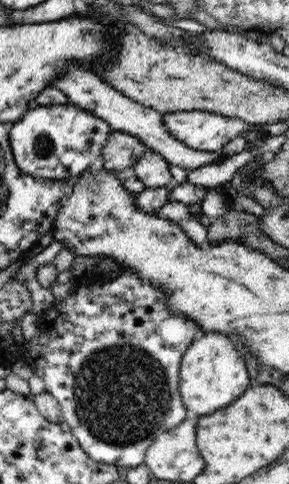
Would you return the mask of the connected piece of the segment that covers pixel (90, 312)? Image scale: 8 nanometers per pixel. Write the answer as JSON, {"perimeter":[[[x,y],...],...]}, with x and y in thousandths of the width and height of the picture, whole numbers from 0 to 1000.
{"perimeter":[[[446,552],[412,560],[401,572],[367,576],[349,576],[332,558],[322,558],[304,566],[256,574],[239,603],[215,618],[190,620],[176,634],[152,643],[135,655],[135,669],[131,686],[104,698],[97,709],[93,744],[118,773],[149,783],[159,808],[201,829],[221,870],[239,876],[249,897],[308,948],[405,967],[474,965],[474,961],[498,957],[502,934],[547,899],[612,882],[664,862],[619,808],[619,767],[626,746],[633,746],[633,729],[647,725],[651,717],[661,717],[661,709],[702,688],[702,682],[689,667],[644,655],[640,649],[612,645],[599,632],[578,628],[578,603],[564,591],[536,591],[529,583],[488,576],[481,562],[453,558]]]}

